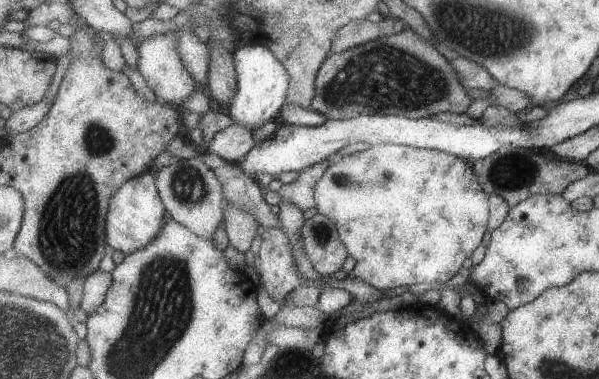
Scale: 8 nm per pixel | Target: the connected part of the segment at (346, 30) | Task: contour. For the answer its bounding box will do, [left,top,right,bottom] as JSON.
[330,20,384,54]

